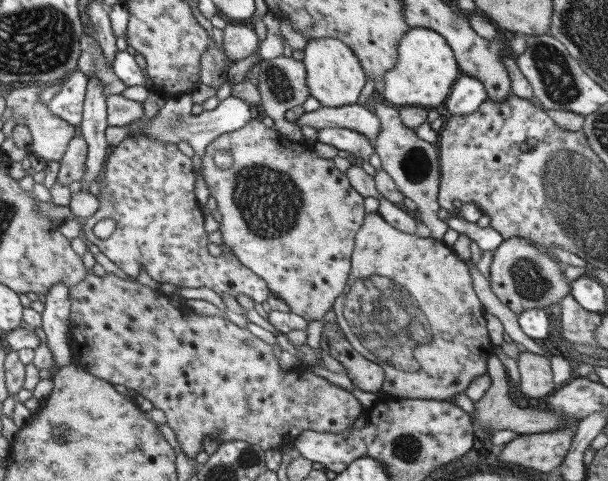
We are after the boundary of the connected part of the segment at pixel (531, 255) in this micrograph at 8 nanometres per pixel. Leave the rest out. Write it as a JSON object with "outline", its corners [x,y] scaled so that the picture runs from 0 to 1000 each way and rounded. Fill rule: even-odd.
{"outline":[[[850,491],[824,497],[819,516],[811,522],[811,543],[804,557],[806,597],[826,632],[855,657],[865,644],[895,642],[938,613],[941,586],[926,563],[928,553],[878,503]]]}

